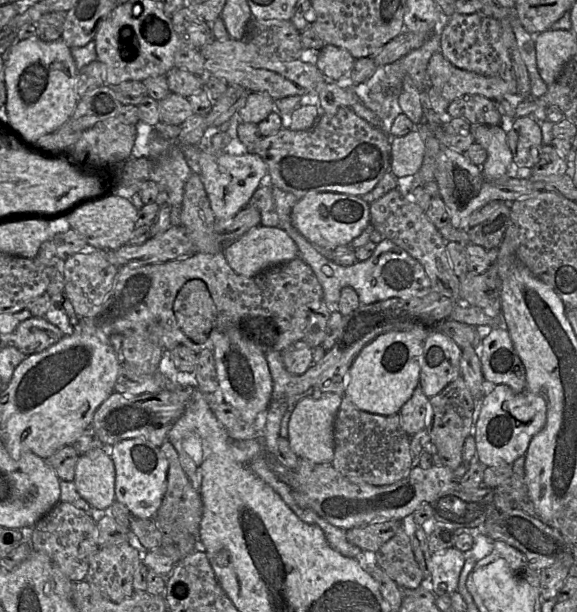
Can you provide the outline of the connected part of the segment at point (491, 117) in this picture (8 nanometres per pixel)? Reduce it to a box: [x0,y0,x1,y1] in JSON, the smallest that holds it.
[447,95,501,125]

